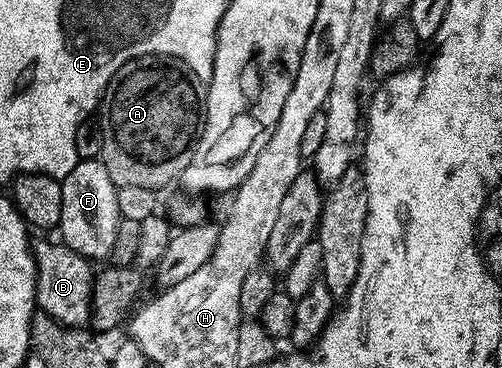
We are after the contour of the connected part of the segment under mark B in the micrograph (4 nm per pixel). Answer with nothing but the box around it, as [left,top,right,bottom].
[36,241,93,327]

